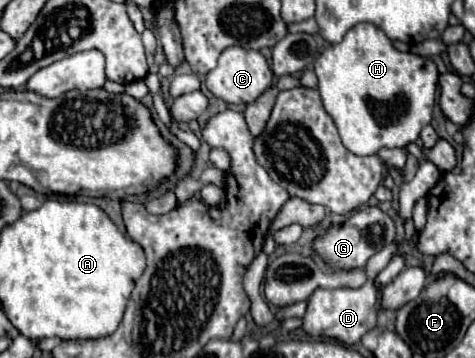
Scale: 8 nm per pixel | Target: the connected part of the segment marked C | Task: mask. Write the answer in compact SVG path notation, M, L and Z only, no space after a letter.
M231 46L221 52L217 68L205 76L205 86L213 96L225 100L227 104L251 104L271 86L271 80L273 80L273 72L267 66L267 60L261 52Z

